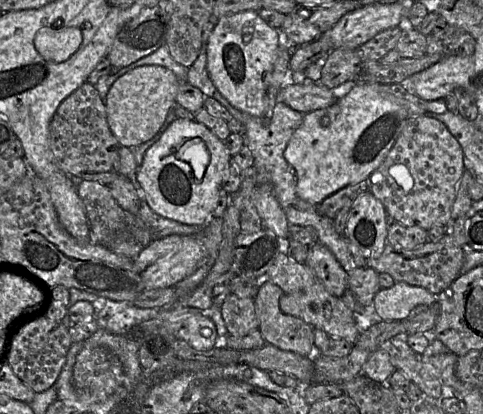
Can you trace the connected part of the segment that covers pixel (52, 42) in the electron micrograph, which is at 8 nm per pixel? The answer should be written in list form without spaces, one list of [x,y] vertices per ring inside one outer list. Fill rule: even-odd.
[[[78,28],[43,29],[34,38],[36,50],[49,61],[61,63],[69,59],[80,47],[82,34]]]

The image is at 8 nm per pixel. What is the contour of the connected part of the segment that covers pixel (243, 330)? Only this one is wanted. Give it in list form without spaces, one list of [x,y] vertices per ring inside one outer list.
[[[231,293],[220,306],[228,333],[244,336],[259,328],[255,302],[252,298],[239,297]]]

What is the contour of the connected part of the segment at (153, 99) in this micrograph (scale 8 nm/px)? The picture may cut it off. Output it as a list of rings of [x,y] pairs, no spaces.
[[[157,65],[140,66],[118,78],[111,86],[104,104],[109,127],[119,144],[135,148],[152,139],[176,105],[180,84],[181,81],[172,71]]]

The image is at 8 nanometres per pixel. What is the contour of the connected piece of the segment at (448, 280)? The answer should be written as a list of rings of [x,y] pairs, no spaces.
[[[447,233],[437,242],[427,241],[424,245],[414,249],[395,248],[387,243],[380,257],[367,259],[367,267],[378,273],[388,273],[395,281],[423,287],[437,296],[460,275],[465,254],[465,250]]]

